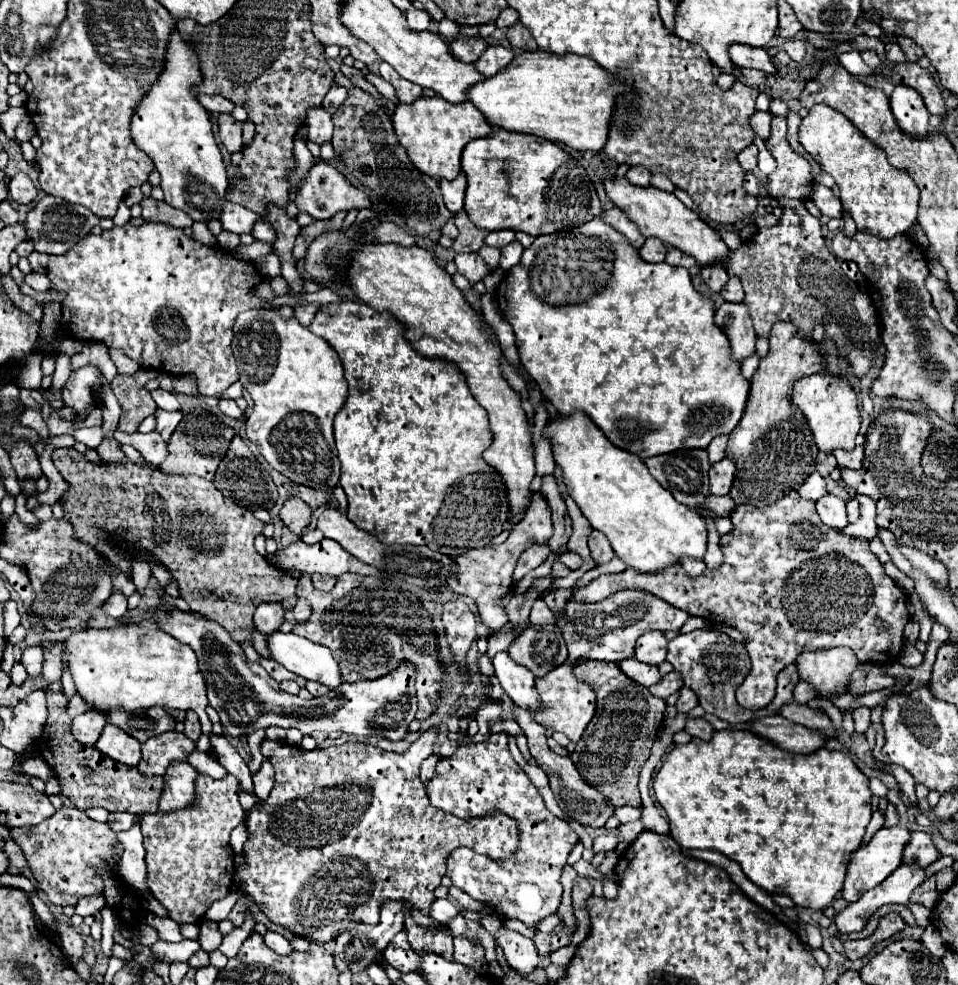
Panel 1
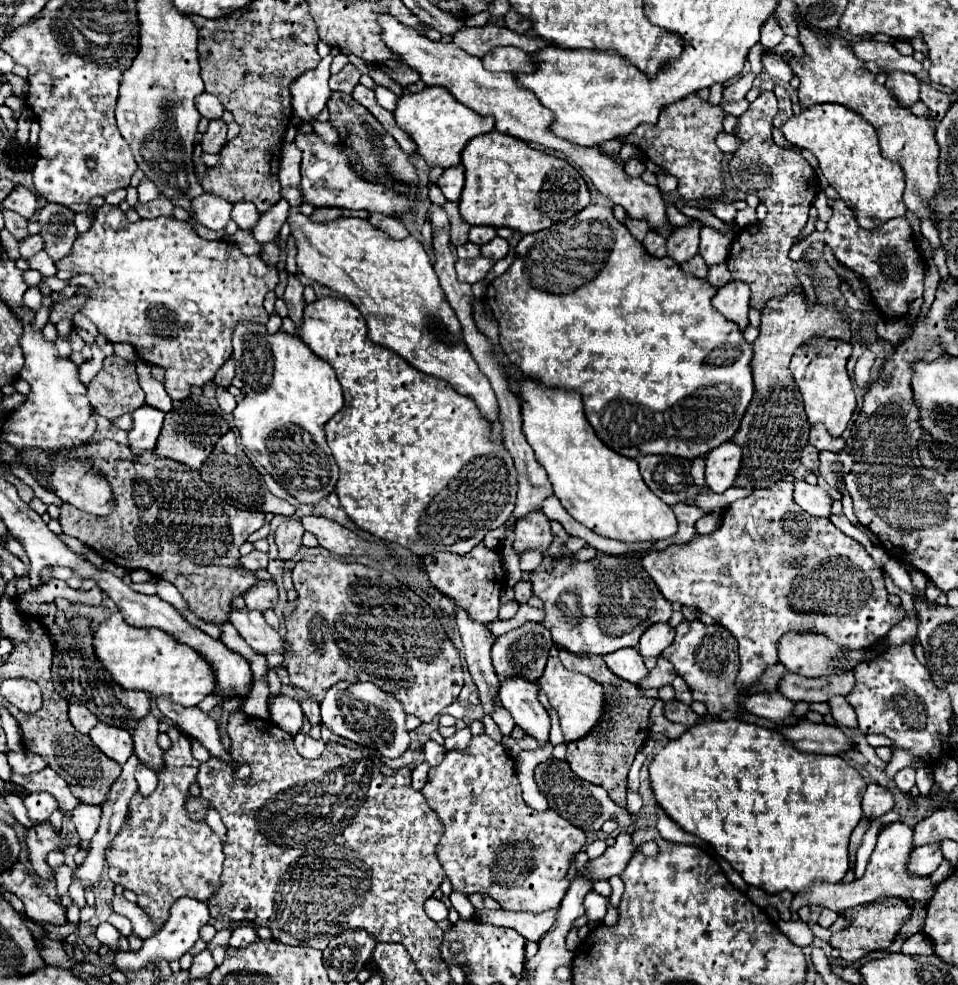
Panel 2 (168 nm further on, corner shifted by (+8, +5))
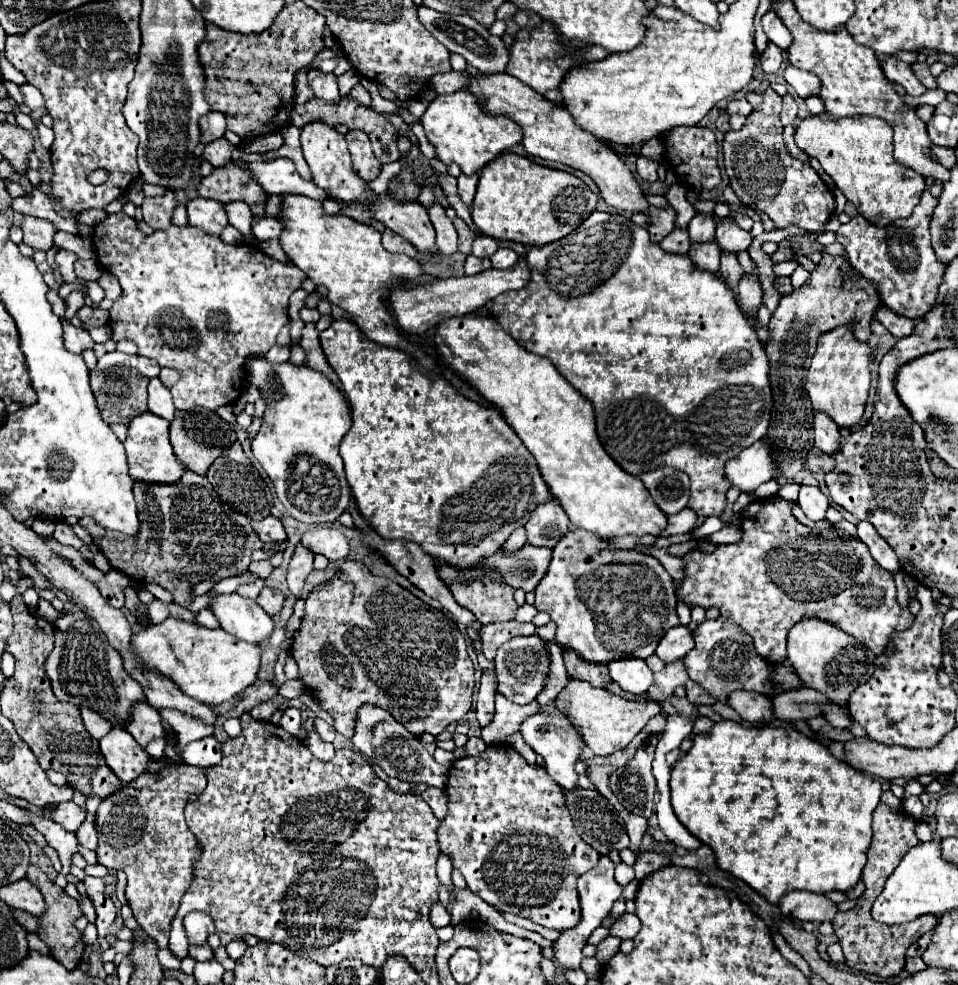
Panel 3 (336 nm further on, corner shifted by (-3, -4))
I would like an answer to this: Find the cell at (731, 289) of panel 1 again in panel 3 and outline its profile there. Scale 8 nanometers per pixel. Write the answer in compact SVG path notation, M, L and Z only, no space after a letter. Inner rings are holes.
M721 253L719 277L721 277L721 281L723 281L729 289L735 289L735 285L737 285L739 279L743 277L743 269L741 269L741 265L737 263L737 255L733 255L733 253Z

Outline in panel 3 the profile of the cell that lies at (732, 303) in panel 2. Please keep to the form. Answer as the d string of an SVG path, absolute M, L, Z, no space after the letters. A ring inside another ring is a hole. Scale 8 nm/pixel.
M743 275L743 279L739 281L739 285L735 289L735 297L737 297L739 309L749 319L753 319L761 307L761 299L763 299L763 289L761 289L757 275Z

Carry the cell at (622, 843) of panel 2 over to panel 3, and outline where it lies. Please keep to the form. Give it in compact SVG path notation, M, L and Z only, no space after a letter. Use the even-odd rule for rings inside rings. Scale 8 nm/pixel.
M649 851L639 853L639 857L635 859L635 865L633 865L633 869L635 869L635 879L641 881L641 879L647 877L651 871L659 869L663 863L669 863L669 859L663 857L663 855L659 855L659 853L649 853Z

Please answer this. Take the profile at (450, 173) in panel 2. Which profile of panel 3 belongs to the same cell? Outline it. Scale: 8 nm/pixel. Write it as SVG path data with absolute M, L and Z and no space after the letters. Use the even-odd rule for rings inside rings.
M459 175L459 183L457 183L457 189L459 189L459 197L465 205L471 205L473 203L473 197L475 197L475 187L477 187L477 175Z

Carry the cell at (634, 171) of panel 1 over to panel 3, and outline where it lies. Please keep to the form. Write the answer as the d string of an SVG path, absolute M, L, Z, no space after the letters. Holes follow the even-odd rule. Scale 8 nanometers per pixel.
M639 155L637 157L637 173L641 179L653 183L653 181L657 181L657 163Z

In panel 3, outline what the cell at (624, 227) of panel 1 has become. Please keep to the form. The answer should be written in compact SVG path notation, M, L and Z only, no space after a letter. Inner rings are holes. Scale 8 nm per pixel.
M651 207L651 213L647 215L647 223L645 223L645 229L651 235L651 241L659 243L663 237L667 237L667 233L671 233L671 229L675 227L673 221L675 221L675 211L671 207L667 209Z

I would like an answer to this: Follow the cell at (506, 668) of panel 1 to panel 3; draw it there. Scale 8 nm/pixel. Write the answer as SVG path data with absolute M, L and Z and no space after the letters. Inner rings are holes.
M549 711L545 714L535 714L527 717L523 723L521 723L521 735L523 739L535 753L543 755L545 759L545 769L547 773L563 787L563 789L575 789L577 787L577 773L573 769L577 757L579 757L579 749L581 749L581 735L573 729L573 725L567 725L567 729L563 727L561 721L557 721L555 717L563 717L563 721L569 721L565 717L565 713L561 711Z

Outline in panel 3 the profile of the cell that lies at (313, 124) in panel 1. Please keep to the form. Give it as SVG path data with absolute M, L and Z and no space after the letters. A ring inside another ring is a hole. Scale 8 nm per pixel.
M311 69L307 77L309 77L309 87L315 93L315 99L323 99L323 101L331 101L331 103L341 99L335 73L323 73L323 71Z

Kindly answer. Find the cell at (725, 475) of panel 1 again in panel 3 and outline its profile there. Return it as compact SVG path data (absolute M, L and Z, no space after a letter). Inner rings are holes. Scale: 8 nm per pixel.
M761 439L727 461L725 475L729 483L745 493L753 493L761 483L775 477L775 463L769 455L769 445Z

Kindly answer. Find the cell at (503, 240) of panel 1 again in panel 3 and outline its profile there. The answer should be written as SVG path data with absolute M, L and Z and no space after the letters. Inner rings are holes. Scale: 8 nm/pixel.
M479 235L473 243L473 255L475 257L491 257L495 251L499 249L499 243L497 239L491 239L489 235Z

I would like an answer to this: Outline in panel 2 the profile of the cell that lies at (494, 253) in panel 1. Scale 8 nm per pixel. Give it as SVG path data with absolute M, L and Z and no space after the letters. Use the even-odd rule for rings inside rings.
M466 242L466 244L456 248L456 254L458 254L458 258L478 258L480 256L480 246L476 246L472 242Z

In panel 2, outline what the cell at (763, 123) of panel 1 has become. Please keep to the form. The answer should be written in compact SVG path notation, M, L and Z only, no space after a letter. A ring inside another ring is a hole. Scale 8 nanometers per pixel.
M740 100L740 102L722 102L722 110L726 112L726 114L732 114L732 116L740 116L740 114L744 114L746 110L748 110L748 102L746 100Z

